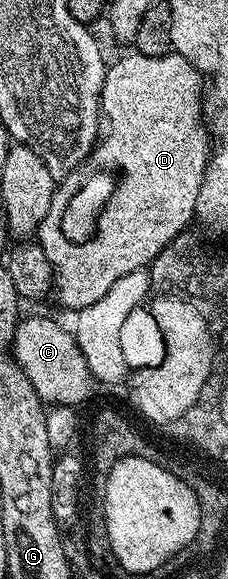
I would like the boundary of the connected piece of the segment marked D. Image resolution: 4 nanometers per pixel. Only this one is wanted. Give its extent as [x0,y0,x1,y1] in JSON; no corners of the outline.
[36,51,212,310]

